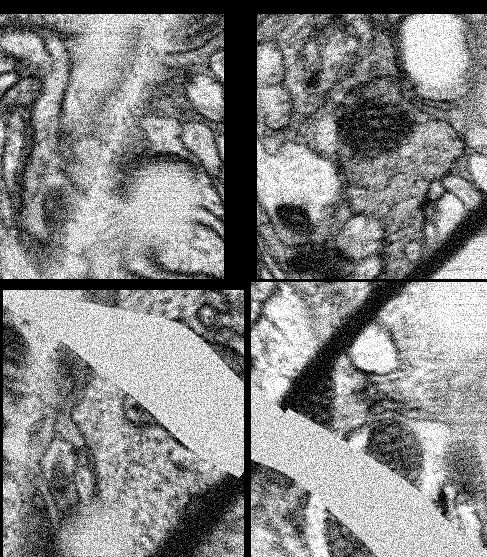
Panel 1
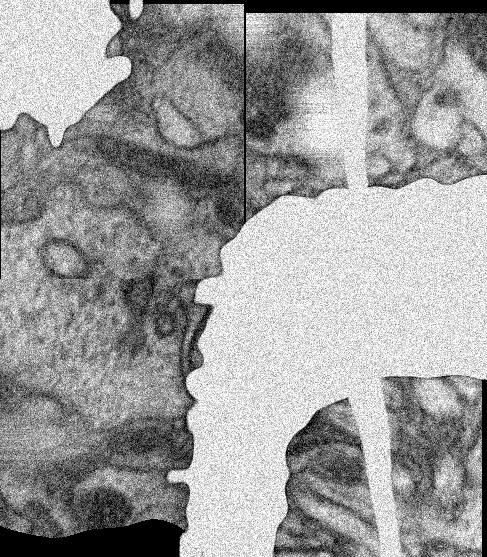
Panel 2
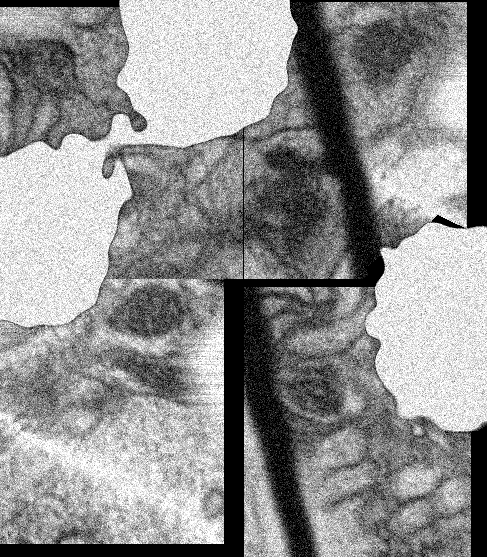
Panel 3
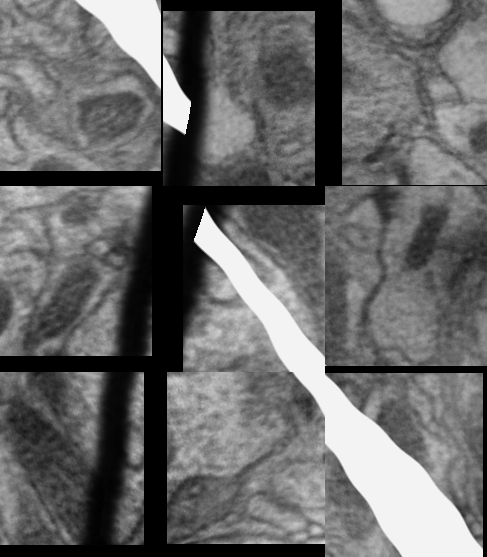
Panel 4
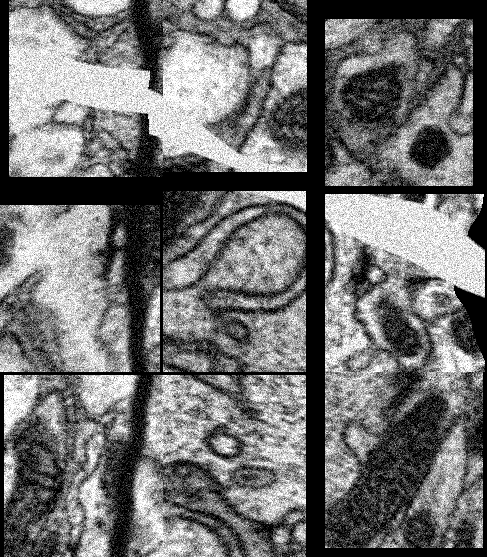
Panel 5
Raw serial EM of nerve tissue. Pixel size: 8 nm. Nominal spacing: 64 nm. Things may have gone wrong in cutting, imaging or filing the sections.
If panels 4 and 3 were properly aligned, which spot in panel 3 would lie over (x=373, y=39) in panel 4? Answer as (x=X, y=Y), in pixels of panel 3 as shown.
(x=433, y=77)

